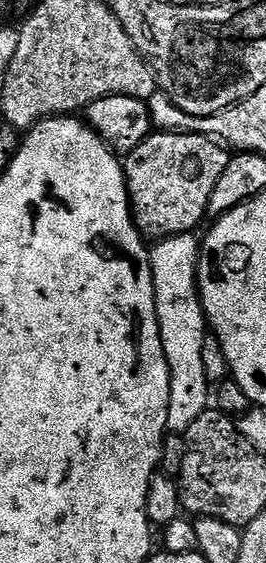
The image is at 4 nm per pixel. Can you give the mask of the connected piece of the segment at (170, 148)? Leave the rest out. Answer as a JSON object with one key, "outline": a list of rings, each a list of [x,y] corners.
{"outline":[[[179,131],[150,133],[123,159],[129,203],[137,205],[132,213],[139,213],[137,230],[149,241],[196,232],[201,218],[206,218],[211,189],[223,177],[230,158],[230,152],[208,135]]]}

